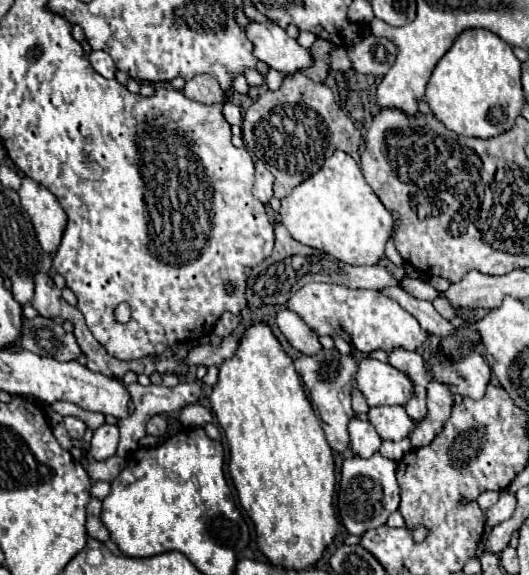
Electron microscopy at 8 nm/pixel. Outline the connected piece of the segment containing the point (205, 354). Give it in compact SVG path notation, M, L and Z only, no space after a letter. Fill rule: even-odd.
M235 335L225 337L219 345L195 345L189 349L189 353L183 359L183 365L221 365L225 359L233 357L235 349L237 349L239 339Z

